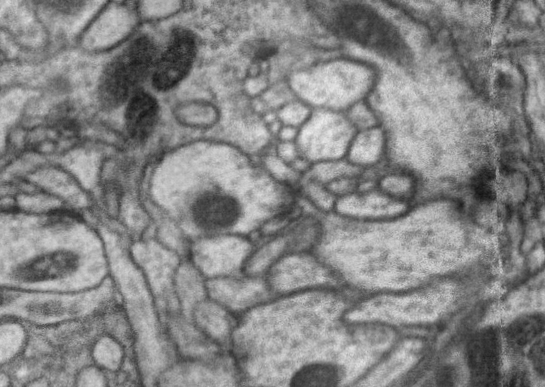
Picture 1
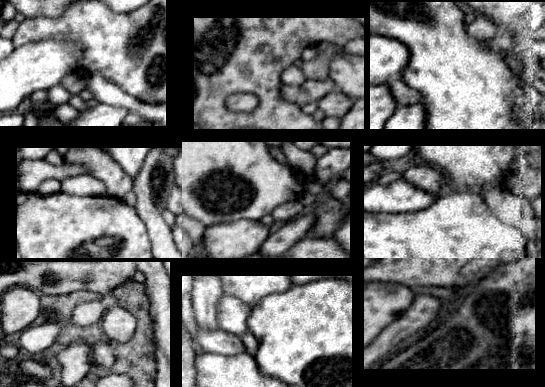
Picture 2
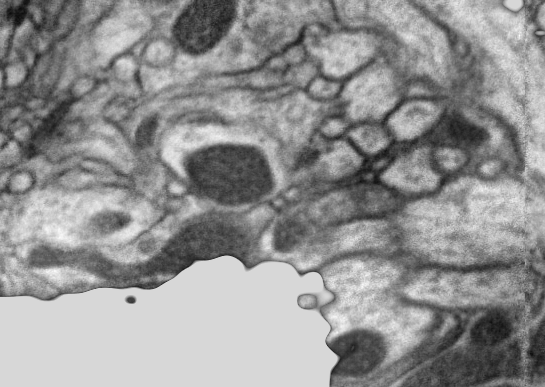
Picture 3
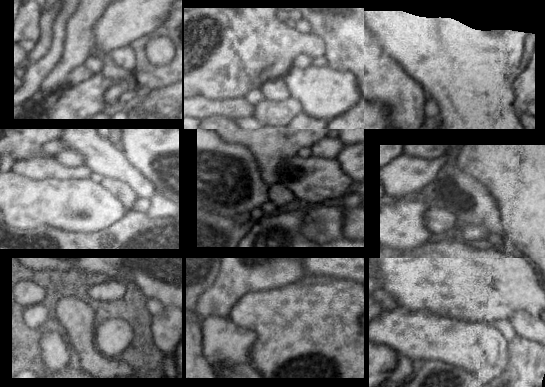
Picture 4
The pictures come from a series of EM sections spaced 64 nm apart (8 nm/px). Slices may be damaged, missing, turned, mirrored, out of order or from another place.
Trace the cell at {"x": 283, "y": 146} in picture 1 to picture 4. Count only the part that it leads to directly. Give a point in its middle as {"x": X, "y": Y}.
{"x": 327, "y": 147}

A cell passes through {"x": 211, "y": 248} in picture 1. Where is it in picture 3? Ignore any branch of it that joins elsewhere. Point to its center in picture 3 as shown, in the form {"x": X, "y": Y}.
{"x": 263, "y": 214}

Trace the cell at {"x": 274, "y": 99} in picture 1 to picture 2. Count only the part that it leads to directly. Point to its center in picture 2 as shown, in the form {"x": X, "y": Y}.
{"x": 312, "y": 91}

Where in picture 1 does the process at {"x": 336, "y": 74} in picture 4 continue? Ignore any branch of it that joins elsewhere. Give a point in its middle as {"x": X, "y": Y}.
{"x": 336, "y": 85}

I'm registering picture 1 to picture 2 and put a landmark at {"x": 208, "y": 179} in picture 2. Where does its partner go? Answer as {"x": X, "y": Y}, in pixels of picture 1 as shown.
{"x": 193, "y": 196}

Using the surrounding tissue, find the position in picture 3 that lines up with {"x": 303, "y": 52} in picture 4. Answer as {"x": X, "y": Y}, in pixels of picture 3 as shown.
{"x": 311, "y": 15}

